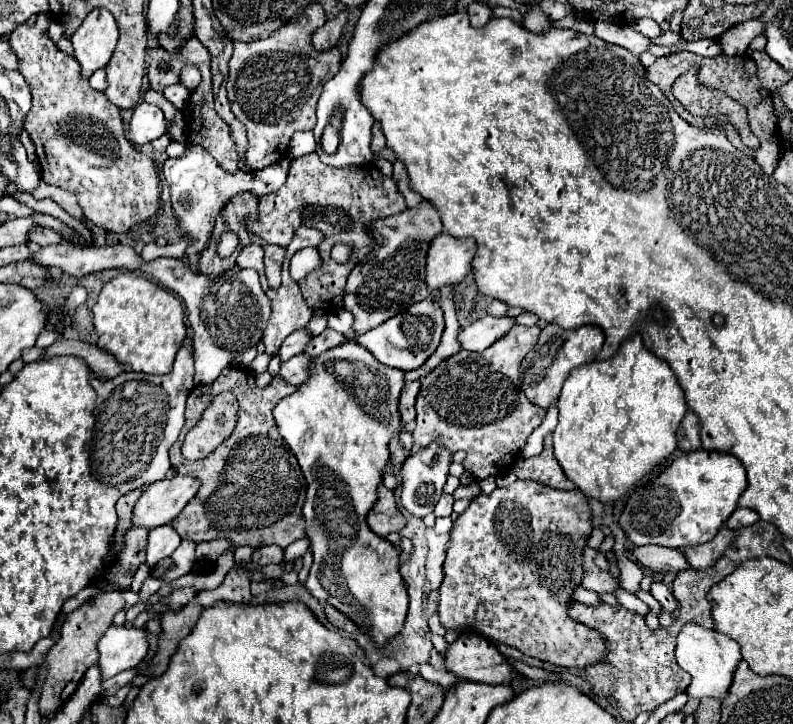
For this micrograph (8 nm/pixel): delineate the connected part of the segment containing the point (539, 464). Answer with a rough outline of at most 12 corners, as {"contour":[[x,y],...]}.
{"contour":[[550,433],[540,455],[514,463],[518,479],[576,489],[554,457]]}

